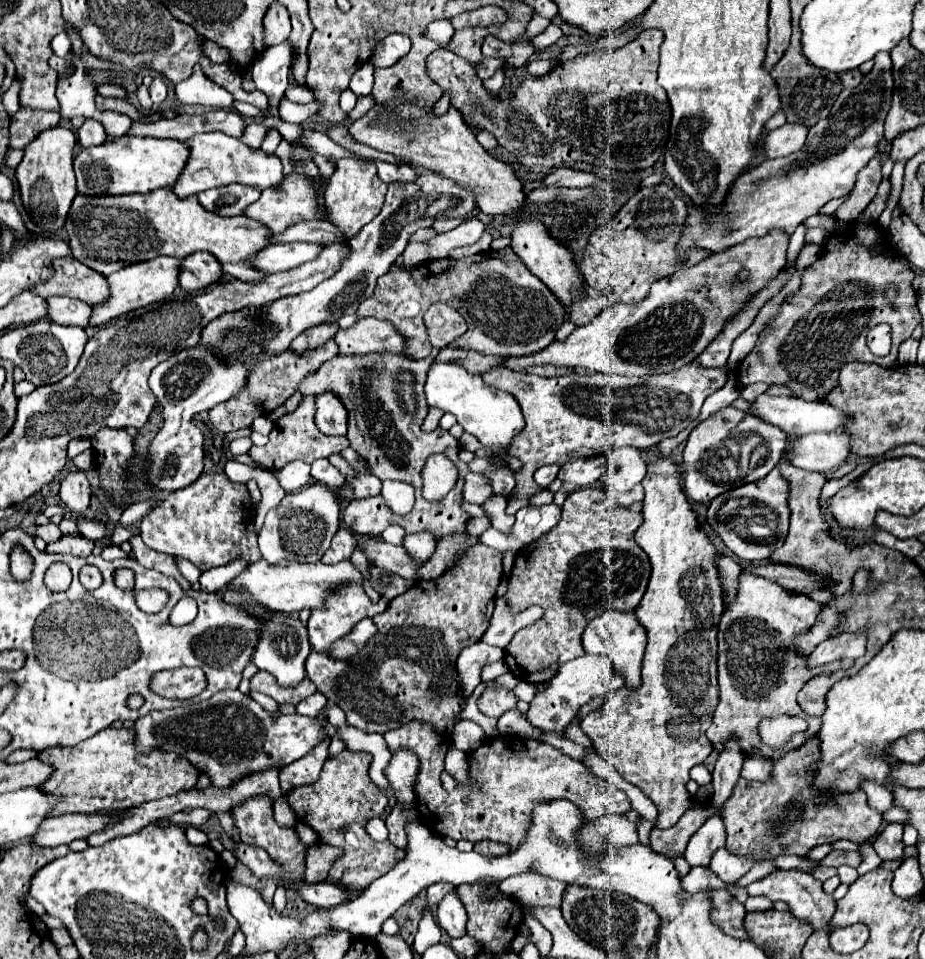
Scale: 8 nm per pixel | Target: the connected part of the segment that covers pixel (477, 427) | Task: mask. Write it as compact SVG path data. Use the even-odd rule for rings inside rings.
M439 361L431 365L427 383L425 383L425 395L427 403L431 407L439 407L445 413L451 413L457 417L457 423L463 427L465 433L471 433L479 439L481 447L487 449L487 459L491 463L497 463L499 467L495 471L483 473L483 477L489 479L489 485L493 489L493 495L509 495L515 487L515 477L513 471L509 469L509 463L505 459L511 441L521 429L525 427L525 419L521 415L521 407L515 401L513 395L499 391L491 385L485 385L481 375L467 373L465 367L449 361Z

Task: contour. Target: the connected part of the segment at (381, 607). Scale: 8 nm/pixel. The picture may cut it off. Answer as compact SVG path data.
M351 583L351 587L339 587L339 591L331 591L331 595L327 595L327 603L323 603L321 609L311 611L311 617L307 621L309 643L313 645L313 649L317 653L325 653L325 649L329 649L329 645L333 641L347 635L355 623L359 623L365 617L377 615L379 611L385 611L387 605L389 605L387 599L381 599L379 603L371 603L369 597L365 595L363 587L355 587L355 583Z

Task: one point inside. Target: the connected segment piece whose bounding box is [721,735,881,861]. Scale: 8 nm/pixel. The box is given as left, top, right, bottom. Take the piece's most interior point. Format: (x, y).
(786, 816)

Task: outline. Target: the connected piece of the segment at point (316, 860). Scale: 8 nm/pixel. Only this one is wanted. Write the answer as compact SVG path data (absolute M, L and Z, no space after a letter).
M313 845L307 855L307 869L305 869L305 881L308 883L324 882L329 877L331 867L335 861L343 857L343 849L331 847L331 845Z

